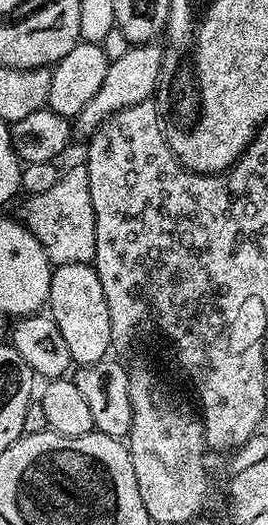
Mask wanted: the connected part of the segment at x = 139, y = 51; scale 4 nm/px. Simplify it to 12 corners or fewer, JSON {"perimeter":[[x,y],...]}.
{"perimeter":[[128,47],[73,118],[89,138],[114,112],[154,97],[163,48]]}

